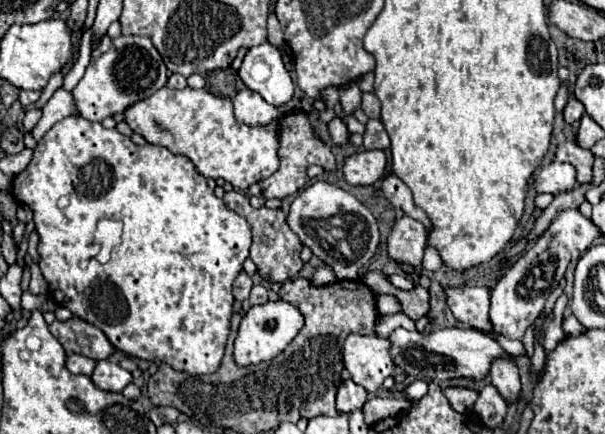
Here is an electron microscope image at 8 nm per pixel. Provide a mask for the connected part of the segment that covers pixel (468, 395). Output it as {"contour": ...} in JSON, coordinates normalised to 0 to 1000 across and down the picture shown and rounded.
{"contour":[[[736,894],[739,917],[745,917],[745,935],[759,949],[779,949],[788,922],[788,899],[779,894]]]}

